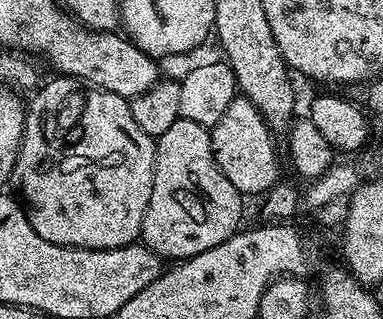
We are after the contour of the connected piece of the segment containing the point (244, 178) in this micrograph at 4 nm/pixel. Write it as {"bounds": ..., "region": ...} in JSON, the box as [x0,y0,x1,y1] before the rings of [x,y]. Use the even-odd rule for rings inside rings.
{"bounds":[210,95,280,195],"region":[[[237,95],[225,115],[217,119],[215,125],[210,126],[211,146],[213,147],[213,159],[217,159],[217,167],[237,187],[237,191],[244,195],[260,193],[266,195],[280,184],[279,157],[275,154],[275,141],[273,131],[265,123],[261,111],[245,96]]]}

